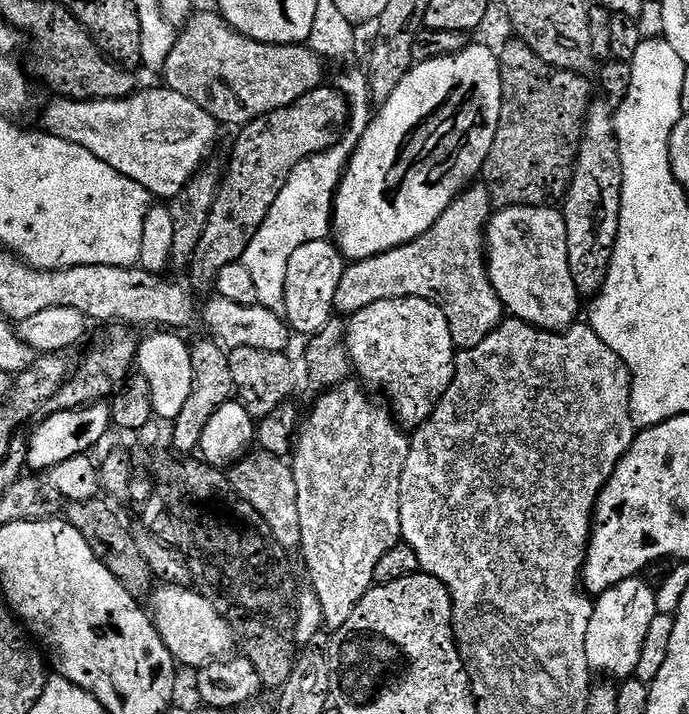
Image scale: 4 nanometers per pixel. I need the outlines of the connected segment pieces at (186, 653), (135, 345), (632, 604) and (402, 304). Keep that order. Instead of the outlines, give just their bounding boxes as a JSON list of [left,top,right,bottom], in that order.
[[148,584,236,670],[43,322,142,413],[586,578,658,678],[347,298,458,430]]

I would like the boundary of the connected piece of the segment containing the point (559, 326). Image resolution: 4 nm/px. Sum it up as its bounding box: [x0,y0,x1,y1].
[486,204,582,332]

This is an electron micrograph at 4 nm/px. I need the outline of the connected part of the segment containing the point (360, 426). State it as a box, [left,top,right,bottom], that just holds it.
[290,382,410,630]

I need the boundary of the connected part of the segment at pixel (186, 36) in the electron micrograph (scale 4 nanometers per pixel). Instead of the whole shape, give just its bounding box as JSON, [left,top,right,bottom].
[162,11,325,126]

